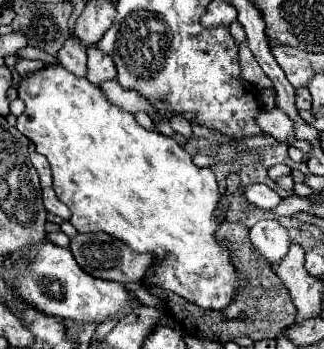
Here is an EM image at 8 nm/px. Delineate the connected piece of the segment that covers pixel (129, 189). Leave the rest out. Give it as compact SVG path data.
M51 64L31 76L25 76L17 88L19 92L19 98L25 102L25 112L17 118L17 130L21 134L25 134L35 146L37 146L37 152L43 154L49 164L51 164L51 172L53 172L53 190L57 194L57 198L71 210L71 224L77 228L77 232L105 232L117 240L121 240L123 244L127 244L133 252L151 252L153 254L153 264L151 268L147 270L147 276L143 280L143 286L153 292L155 288L159 290L169 290L181 298L185 298L187 302L203 308L203 310L225 310L233 300L235 296L245 288L245 278L243 274L233 266L231 262L231 254L229 254L229 248L223 246L221 242L217 242L215 238L215 232L217 228L225 222L225 218L217 216L217 210L221 208L221 200L223 200L223 194L219 190L219 184L215 180L215 174L211 168L199 168L193 164L193 158L191 154L187 154L177 142L173 142L169 136L163 136L161 132L157 130L145 130L143 126L139 126L133 118L133 114L117 108L115 104L111 104L103 92L95 86L95 84L89 84L87 78L73 78L73 74L69 74L65 68L57 66L57 64Z

